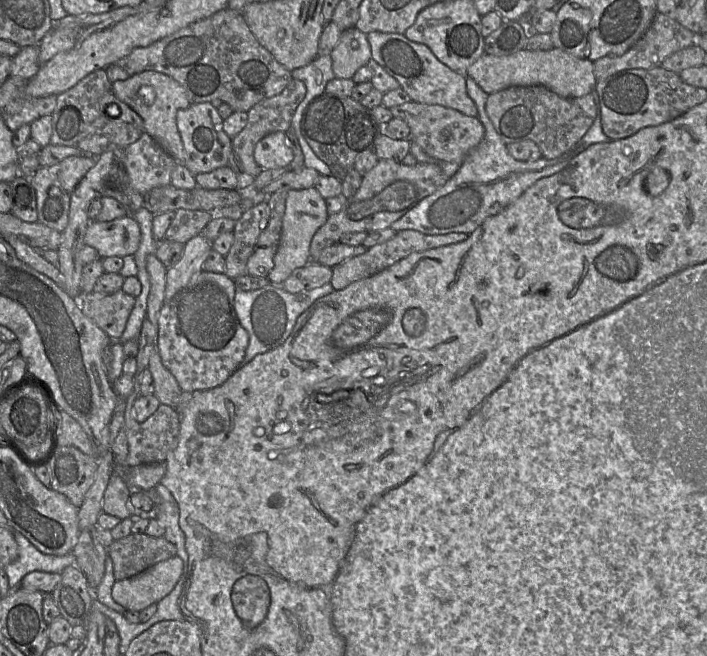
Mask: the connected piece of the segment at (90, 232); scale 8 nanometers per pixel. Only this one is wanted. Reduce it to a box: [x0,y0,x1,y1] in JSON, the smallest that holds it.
[84,215,140,259]

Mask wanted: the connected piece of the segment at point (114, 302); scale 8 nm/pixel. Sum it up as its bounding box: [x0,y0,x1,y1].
[79,289,135,340]

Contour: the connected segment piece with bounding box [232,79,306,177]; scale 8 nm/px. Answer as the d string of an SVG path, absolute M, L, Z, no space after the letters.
M292 79L280 94L258 102L247 112L248 121L246 126L232 139L232 150L238 155L247 173L257 177L262 172L262 167L257 164L254 158L256 144L273 132L286 132L290 129L295 110L304 99L305 94L305 84L300 80Z

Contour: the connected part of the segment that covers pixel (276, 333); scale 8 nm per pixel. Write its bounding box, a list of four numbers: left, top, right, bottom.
[234,282,333,365]

